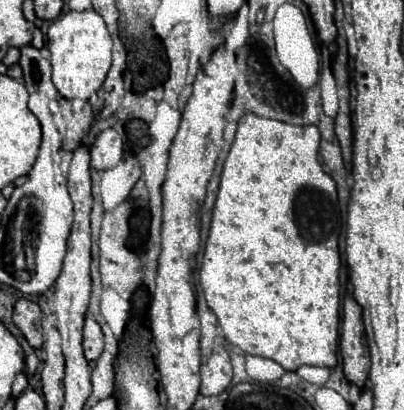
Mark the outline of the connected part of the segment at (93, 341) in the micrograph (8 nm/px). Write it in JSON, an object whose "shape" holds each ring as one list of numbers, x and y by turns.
{"shape":[[87,315,85,327,83,327,83,349,85,349,85,359,95,361,101,351,103,351,103,331,93,319,93,315]]}

